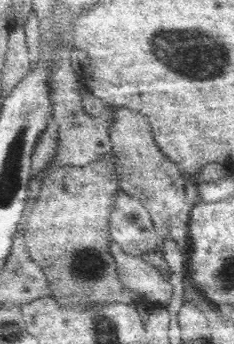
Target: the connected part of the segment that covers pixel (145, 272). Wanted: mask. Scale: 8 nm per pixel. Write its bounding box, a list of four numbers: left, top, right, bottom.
[108,237,172,305]

